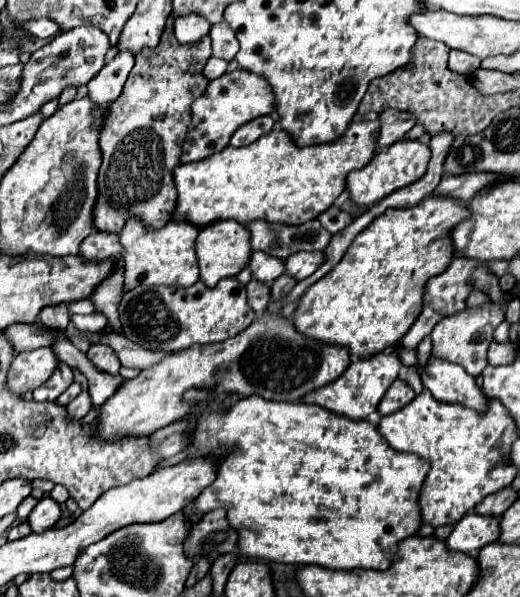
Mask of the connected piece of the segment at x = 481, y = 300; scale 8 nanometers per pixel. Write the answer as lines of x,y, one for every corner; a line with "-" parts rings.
473,290
467,300
465,300
465,308
477,308
477,306
485,306
489,304
489,296
483,292
483,290

